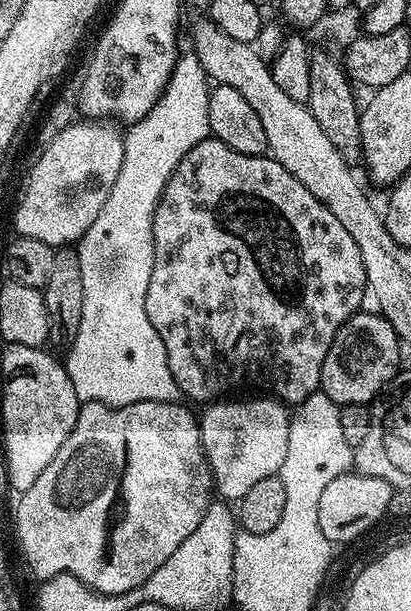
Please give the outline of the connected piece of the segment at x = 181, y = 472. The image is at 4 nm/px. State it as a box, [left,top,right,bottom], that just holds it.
[16,401,213,595]

